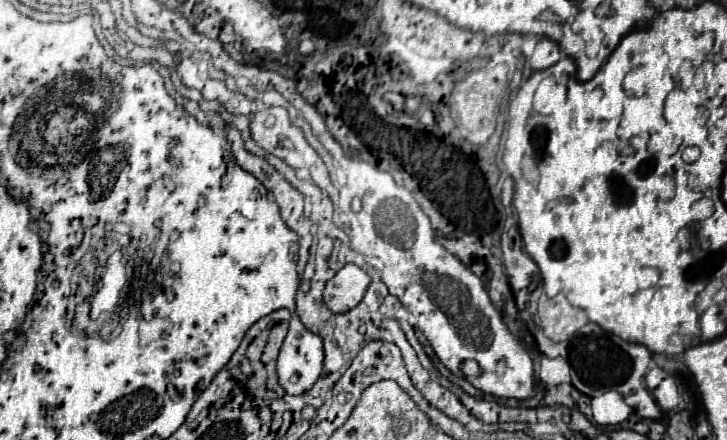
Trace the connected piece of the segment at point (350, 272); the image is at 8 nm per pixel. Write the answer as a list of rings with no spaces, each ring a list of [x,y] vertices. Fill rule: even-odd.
[[[347,264],[327,282],[323,300],[331,312],[345,314],[361,302],[369,282],[371,278],[363,268],[355,264]]]

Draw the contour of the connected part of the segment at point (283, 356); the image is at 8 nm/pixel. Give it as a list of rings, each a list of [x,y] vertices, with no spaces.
[[[297,312],[291,316],[289,336],[285,338],[277,358],[277,374],[279,384],[287,390],[287,394],[303,394],[321,376],[323,342],[301,324]]]

